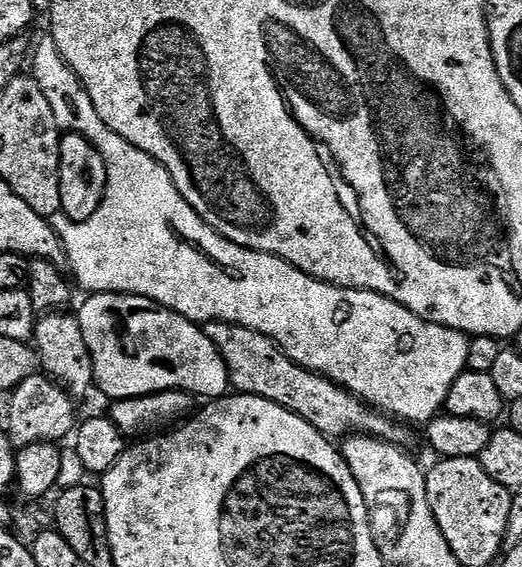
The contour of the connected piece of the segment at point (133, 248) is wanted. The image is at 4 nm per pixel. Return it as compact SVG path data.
M49 34L43 35L43 40L33 45L32 68L33 64L34 81L40 90L44 90L44 98L48 98L48 106L52 106L59 129L63 133L75 132L88 138L88 142L100 150L100 158L104 158L106 189L96 214L84 222L72 222L61 214L52 220L54 232L62 240L62 249L66 252L66 264L74 271L73 279L76 284L78 279L86 294L113 292L147 296L149 300L163 304L202 326L221 322L256 330L273 340L284 355L292 358L292 362L310 372L319 372L366 401L371 408L411 425L425 426L443 411L452 382L456 382L461 372L467 371L470 342L465 332L428 322L379 292L325 284L279 256L257 252L224 238L215 228L208 226L192 206L188 206L159 160L153 160L144 154L144 150L136 150L136 146L128 144L104 126L104 118L96 114L92 98L88 98L88 90L84 90L80 78L76 78L72 66L64 62Z

